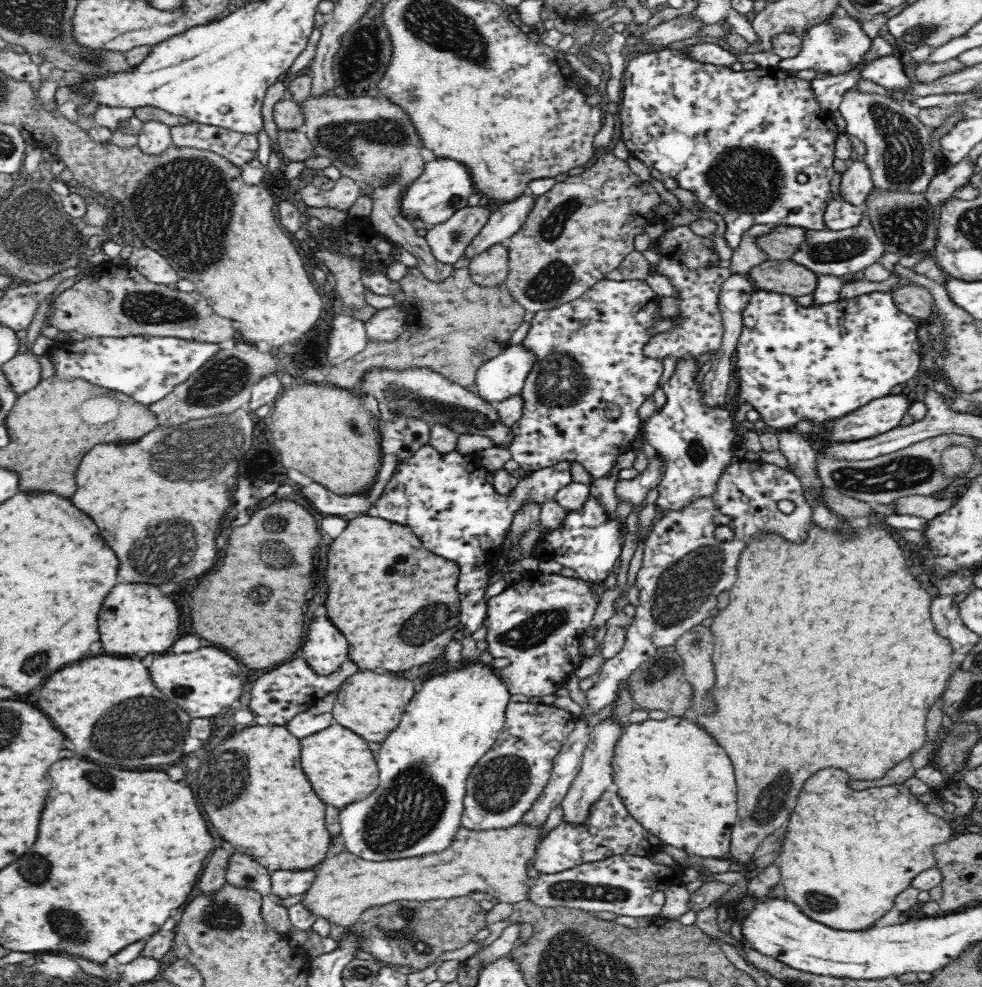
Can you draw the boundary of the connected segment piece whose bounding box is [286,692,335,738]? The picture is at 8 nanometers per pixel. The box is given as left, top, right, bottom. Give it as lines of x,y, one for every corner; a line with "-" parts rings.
335,692
319,700
312,708
306,712
298,713
286,726
296,738
304,738
310,734
316,734
324,728
328,728
332,722
333,696

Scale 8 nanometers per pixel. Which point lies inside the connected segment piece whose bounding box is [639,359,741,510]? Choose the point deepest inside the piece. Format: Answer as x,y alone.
696,443

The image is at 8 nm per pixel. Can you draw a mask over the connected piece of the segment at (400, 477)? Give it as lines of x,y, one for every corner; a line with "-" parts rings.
422,446
408,462
396,466
393,475
384,488
384,494
380,496
376,508
380,518
398,522
408,526
414,534
423,542
424,548
447,558
449,561
456,561
460,567
457,591
460,593
460,610
458,621
466,626
463,633
456,631
455,638
462,639
470,632
476,632
483,625
487,615
487,607
484,603
484,590
492,570
496,568
504,548
502,540
504,534
511,528
513,516
524,501
542,502
555,498
555,494
564,485
570,484
572,480
572,461
563,461
548,468
540,468
520,478
516,488
507,496
500,495
494,490
492,482
488,482
486,474
488,470
482,465
481,456
477,453
462,455
454,450
449,454
440,456
432,446

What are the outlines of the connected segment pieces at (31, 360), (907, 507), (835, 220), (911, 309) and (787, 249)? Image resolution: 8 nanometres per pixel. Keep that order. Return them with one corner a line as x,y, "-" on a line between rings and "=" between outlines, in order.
22,349
1,366
16,395
25,394
41,382
41,362
38,358
32,350
=
914,494
914,496
902,496
902,498
898,498
898,500
892,502
894,508
891,514
892,516
894,514
897,514
897,516
918,516
930,521
932,518
939,516
940,513
952,508
959,498
960,495
955,497
918,494
=
838,195
834,200
832,199
826,207
824,213
824,229
831,232
837,232
847,228
856,226
862,216
866,213
864,206
856,206
840,199
=
905,283
891,291
891,295
904,314
929,320
934,313
935,300
926,287
=
780,225
771,228
771,233
756,239
759,246
768,257
787,258
796,252
796,246
804,242
806,232
804,227

